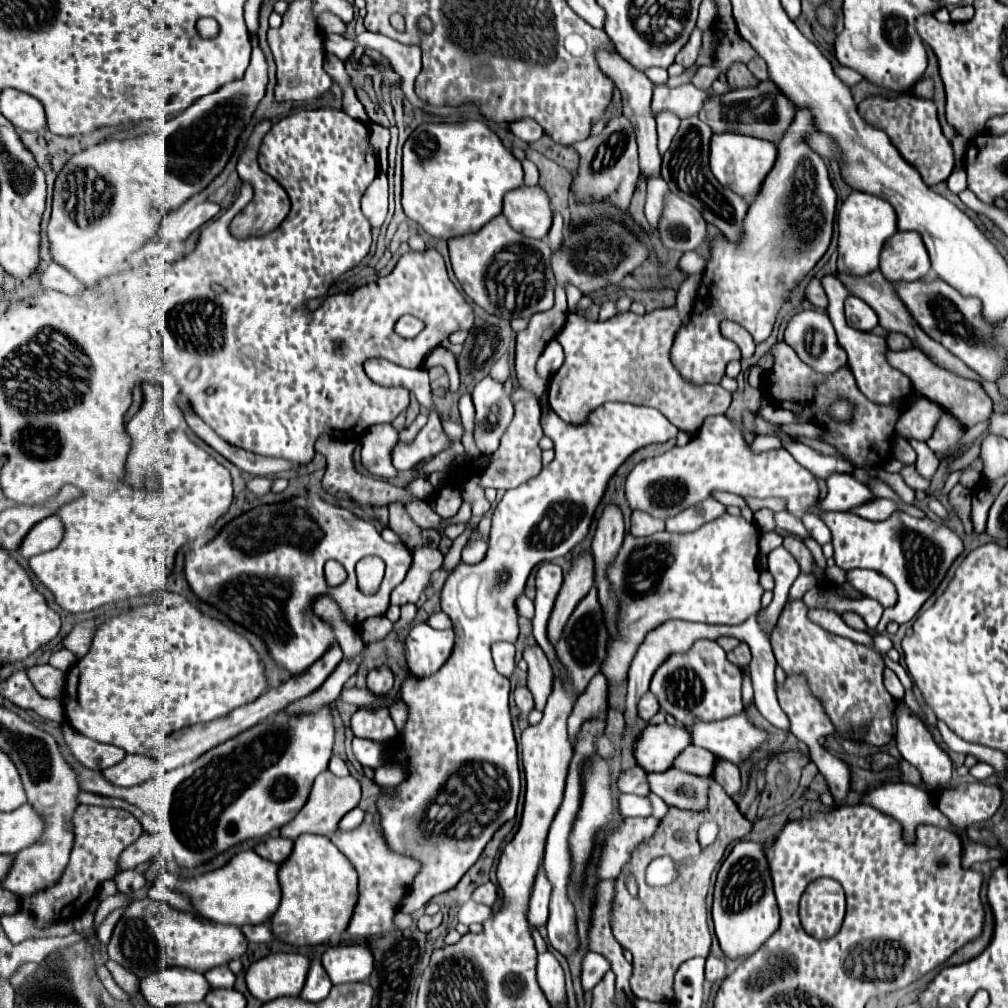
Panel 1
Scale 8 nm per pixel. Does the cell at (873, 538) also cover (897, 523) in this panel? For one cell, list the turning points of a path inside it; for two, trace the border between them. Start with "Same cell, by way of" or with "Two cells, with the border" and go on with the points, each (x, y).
Same cell, by way of (885, 527)

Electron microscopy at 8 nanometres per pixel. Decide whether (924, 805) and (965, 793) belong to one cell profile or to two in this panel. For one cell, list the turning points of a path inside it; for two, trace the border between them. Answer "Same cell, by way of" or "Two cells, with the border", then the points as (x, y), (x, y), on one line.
Two cells, with the border (936, 798), (940, 812), (942, 812), (944, 816), (947, 816), (950, 819), (950, 822), (956, 828), (959, 828), (962, 832)

